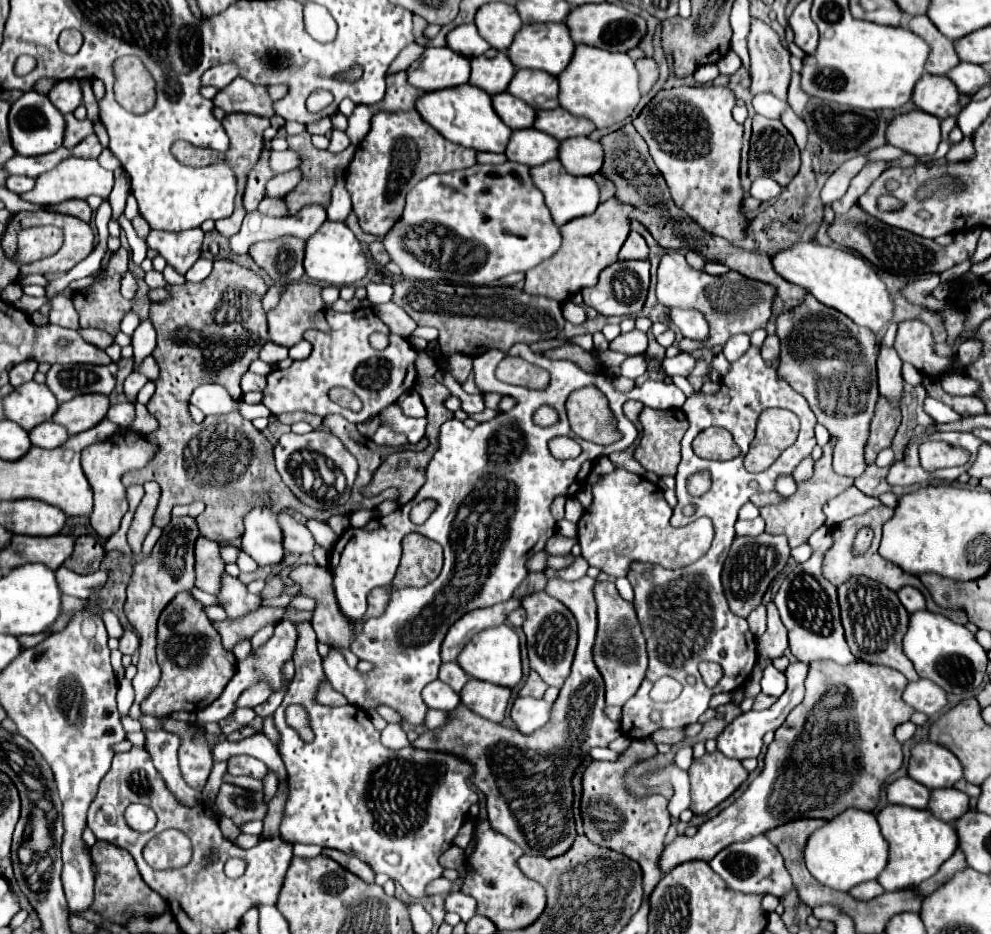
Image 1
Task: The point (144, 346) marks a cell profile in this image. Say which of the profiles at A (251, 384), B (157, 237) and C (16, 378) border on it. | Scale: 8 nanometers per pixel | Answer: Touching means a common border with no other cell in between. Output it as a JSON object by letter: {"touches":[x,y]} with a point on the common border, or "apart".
{"A":"apart","B":"apart","C":"apart"}

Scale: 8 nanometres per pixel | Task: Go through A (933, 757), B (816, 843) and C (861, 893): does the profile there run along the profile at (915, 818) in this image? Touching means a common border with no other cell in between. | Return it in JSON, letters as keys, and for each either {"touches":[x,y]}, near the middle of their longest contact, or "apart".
{"A":"apart","B":{"touches":[887,845]},"C":{"touches":[880,884]}}

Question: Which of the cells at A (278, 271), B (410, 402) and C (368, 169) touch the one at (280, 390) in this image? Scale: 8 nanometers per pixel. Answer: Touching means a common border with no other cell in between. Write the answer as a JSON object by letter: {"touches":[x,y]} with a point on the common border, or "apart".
{"A":"apart","B":{"touches":[403,393]},"C":"apart"}

